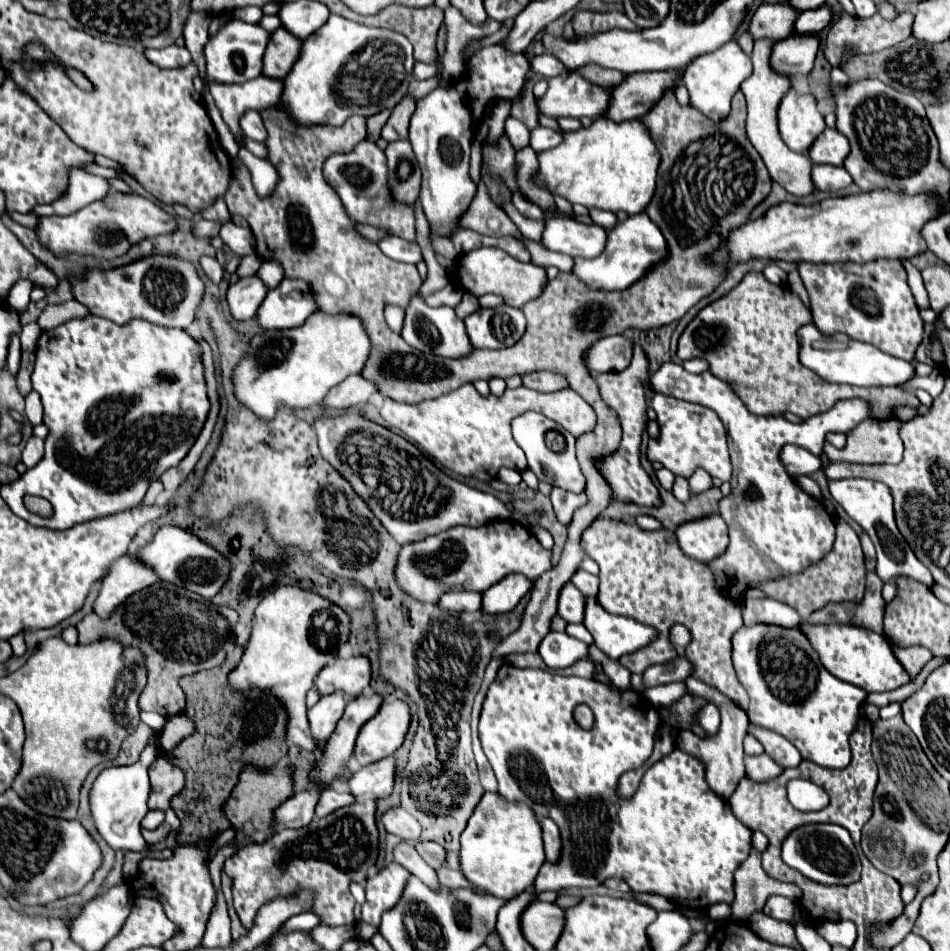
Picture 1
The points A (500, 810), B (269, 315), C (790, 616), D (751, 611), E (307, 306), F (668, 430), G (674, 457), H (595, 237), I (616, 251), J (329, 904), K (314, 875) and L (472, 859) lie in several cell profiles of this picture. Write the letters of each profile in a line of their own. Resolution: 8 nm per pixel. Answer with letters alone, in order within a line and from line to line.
A L
B E
C D
F G
H
I
J K

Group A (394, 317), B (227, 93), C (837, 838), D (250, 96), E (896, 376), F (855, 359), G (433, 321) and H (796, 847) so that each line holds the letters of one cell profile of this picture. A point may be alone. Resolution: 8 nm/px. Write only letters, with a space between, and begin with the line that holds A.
A
B D
C H
E F
G

